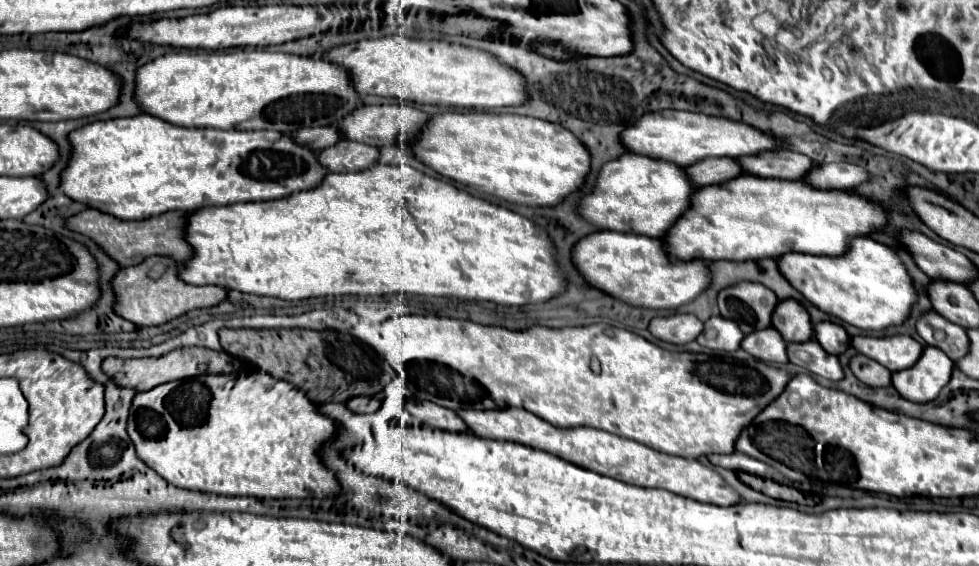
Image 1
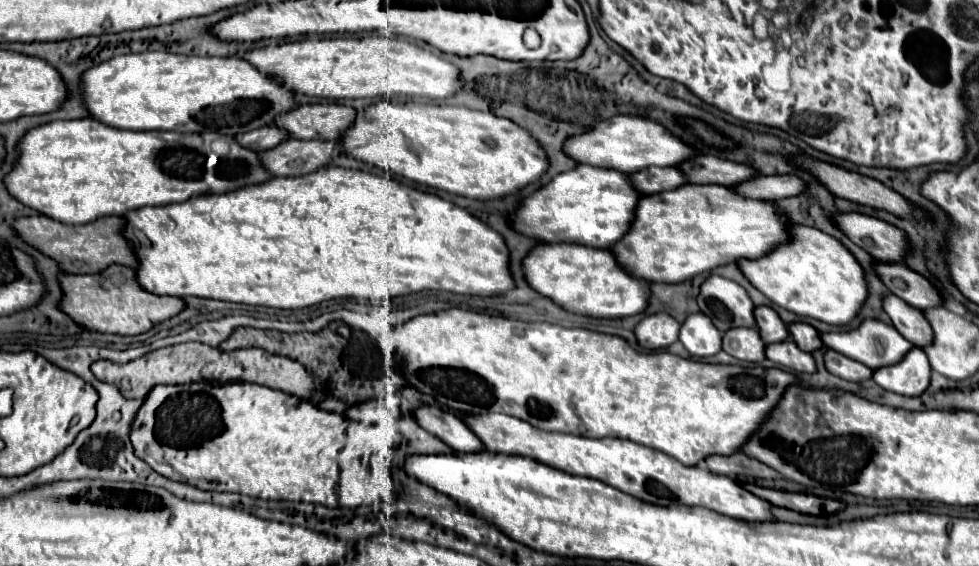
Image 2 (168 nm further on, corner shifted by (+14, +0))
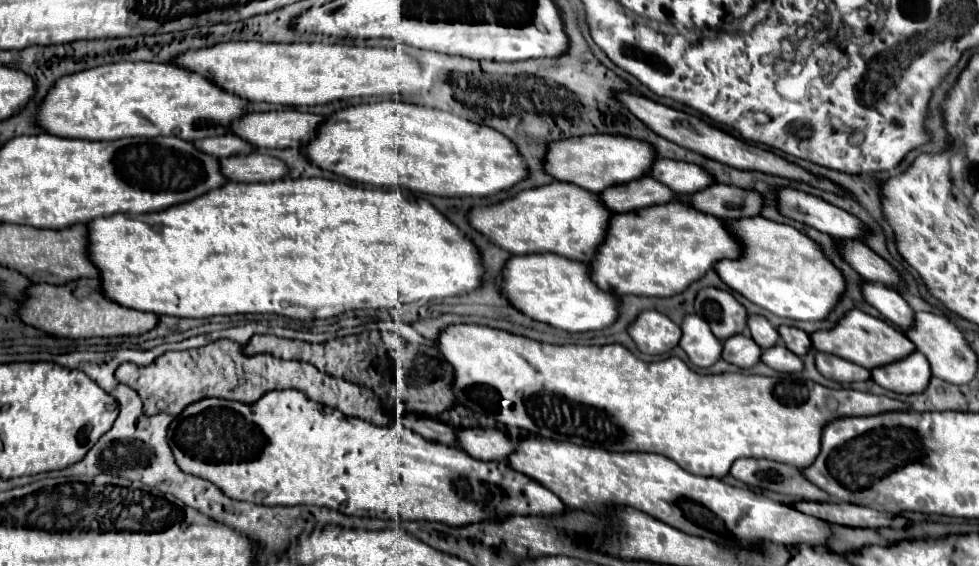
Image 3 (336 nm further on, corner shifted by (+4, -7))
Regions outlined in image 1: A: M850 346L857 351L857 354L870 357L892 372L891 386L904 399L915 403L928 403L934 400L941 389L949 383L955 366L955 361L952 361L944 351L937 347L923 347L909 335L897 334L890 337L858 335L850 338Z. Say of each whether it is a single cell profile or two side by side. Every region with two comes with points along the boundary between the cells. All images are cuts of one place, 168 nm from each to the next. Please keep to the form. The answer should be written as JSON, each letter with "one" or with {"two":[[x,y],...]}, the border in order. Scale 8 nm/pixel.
{"A":{"two":[[924,347],[920,356],[913,364],[902,370],[892,372]]}}

